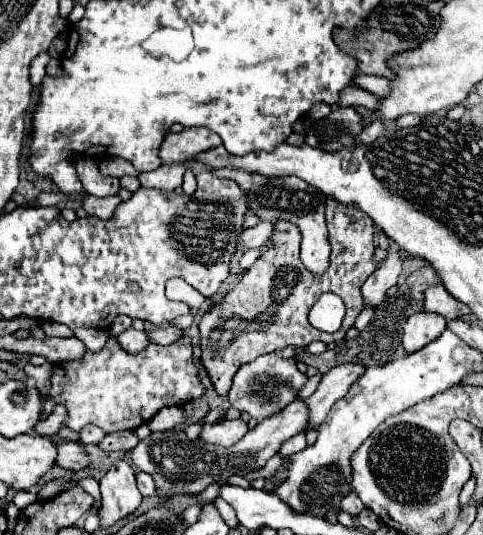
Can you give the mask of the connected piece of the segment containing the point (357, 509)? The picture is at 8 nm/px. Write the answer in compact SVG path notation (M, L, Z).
M351 491L351 493L349 493L349 495L345 495L345 499L341 501L341 509L343 509L345 513L349 513L349 515L357 517L357 515L365 509L365 505L361 503L359 495L357 495L355 491Z

